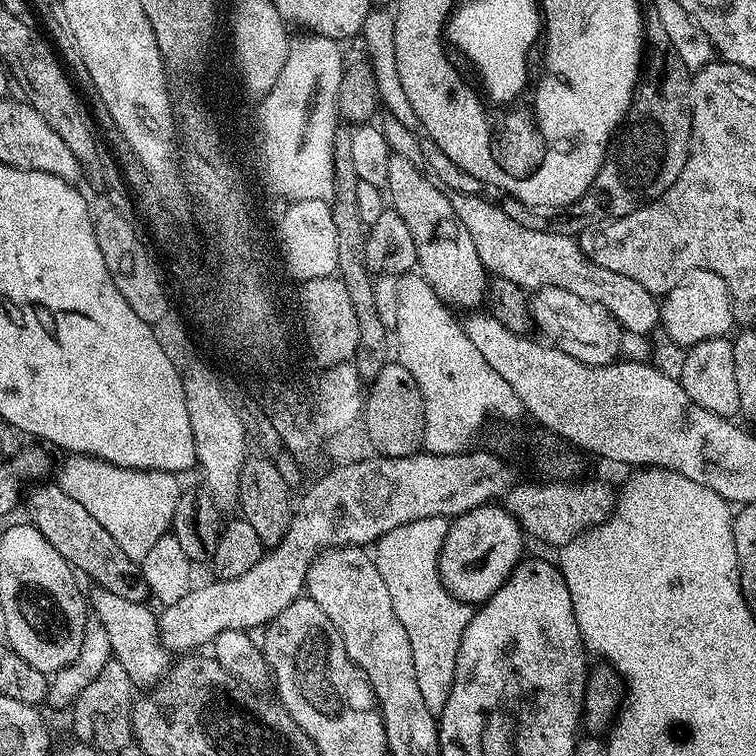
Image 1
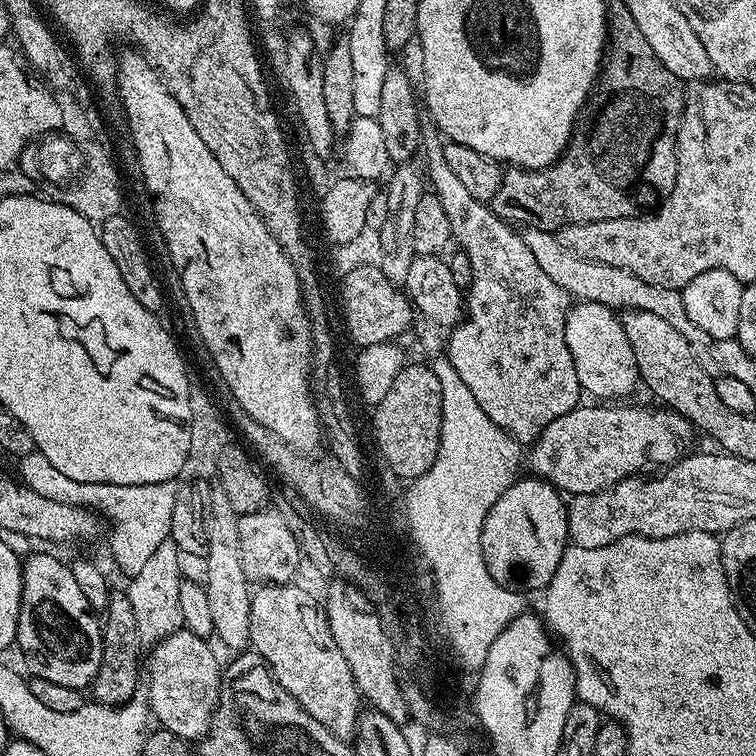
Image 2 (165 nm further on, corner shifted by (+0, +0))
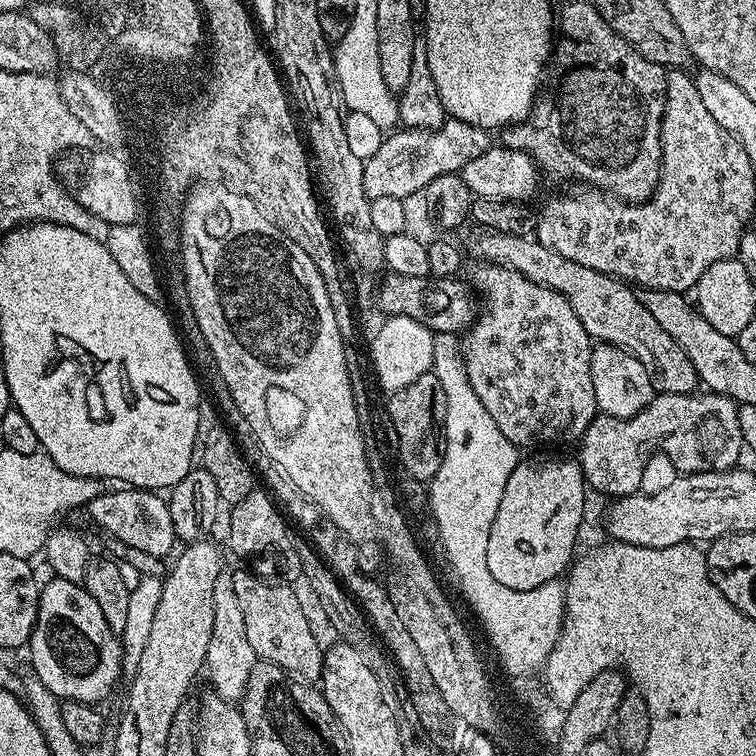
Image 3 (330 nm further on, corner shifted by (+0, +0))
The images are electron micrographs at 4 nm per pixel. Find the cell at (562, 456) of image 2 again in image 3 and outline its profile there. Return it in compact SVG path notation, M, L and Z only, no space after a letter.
M707 390L699 394L661 392L653 395L641 412L625 420L597 414L578 443L578 463L585 485L591 491L593 488L612 496L608 498L637 495L644 480L644 467L659 448L672 459L680 474L724 472L737 467L741 463L740 452L745 451L736 401Z

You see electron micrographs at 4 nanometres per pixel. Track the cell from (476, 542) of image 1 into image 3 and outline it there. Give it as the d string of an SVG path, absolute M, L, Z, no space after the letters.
M564 456L517 459L490 526L490 542L486 542L490 574L510 590L534 590L563 577L573 563L572 551L584 520L584 492L584 475L575 459L567 460Z

